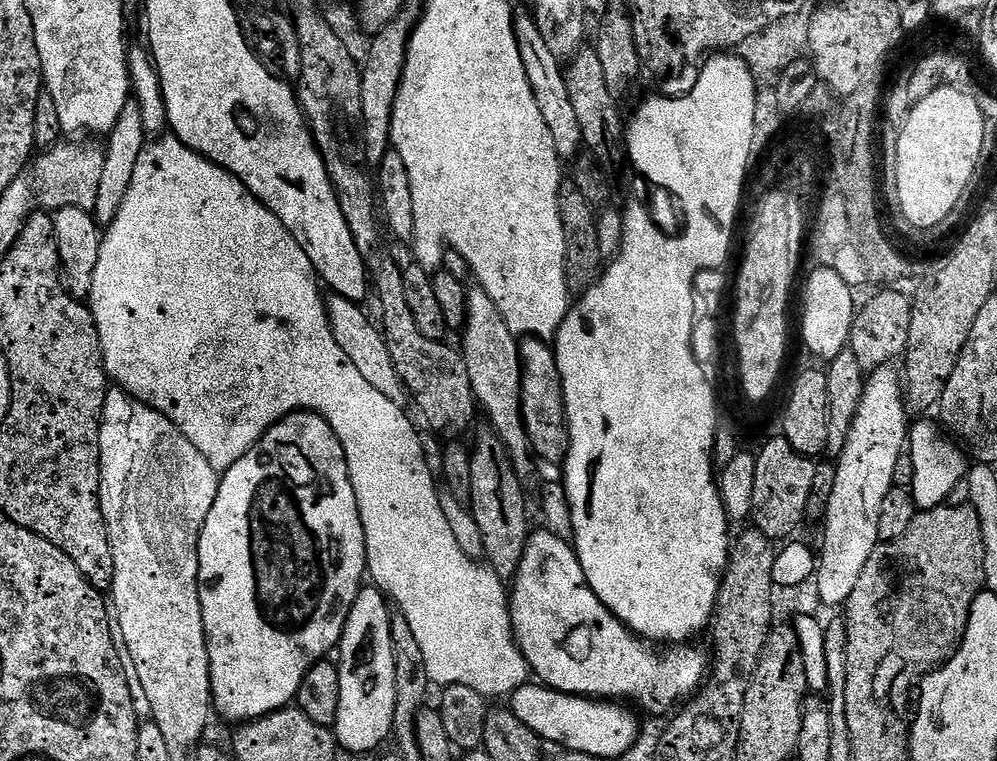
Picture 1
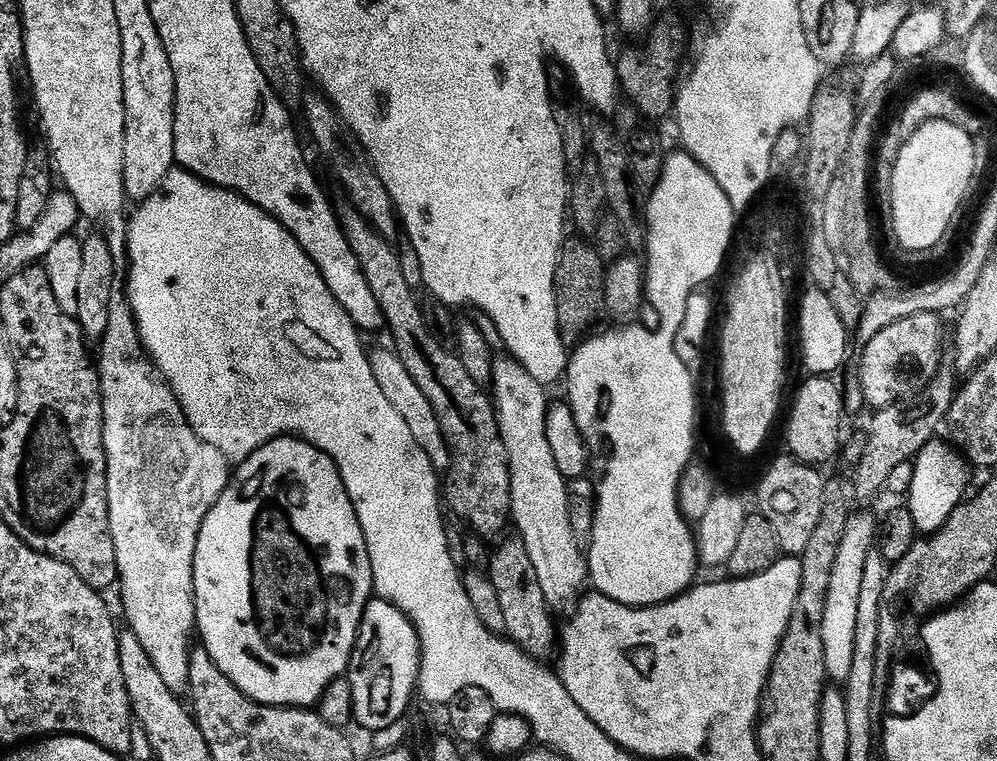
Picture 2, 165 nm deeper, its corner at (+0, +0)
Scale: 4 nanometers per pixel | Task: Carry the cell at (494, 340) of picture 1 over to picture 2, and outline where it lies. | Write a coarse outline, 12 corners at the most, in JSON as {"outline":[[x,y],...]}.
{"outline":[[516,360],[490,385],[511,523],[546,602],[590,580],[569,481],[546,439],[550,399]]}

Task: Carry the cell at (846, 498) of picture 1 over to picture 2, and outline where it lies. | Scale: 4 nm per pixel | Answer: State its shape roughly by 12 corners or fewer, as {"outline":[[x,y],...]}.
{"outline":[[853,511],[842,534],[822,646],[829,681],[854,670],[854,634],[866,558],[878,520]]}

